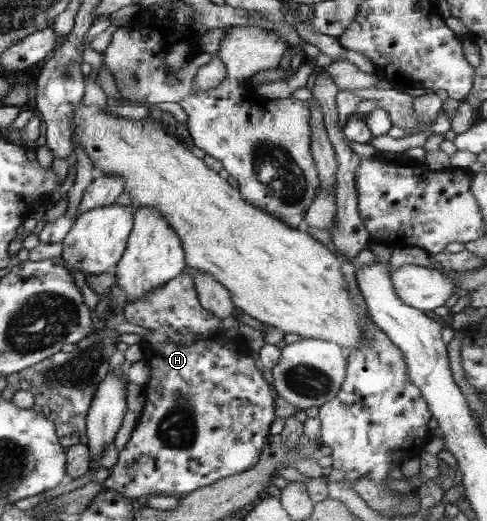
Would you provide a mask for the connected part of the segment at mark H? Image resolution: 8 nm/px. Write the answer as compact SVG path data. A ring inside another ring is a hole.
M185 273L179 274L166 285L154 288L151 292L143 295L143 298L127 303L124 308L124 315L127 322L143 328L143 340L141 340L141 345L145 350L143 359L149 365L151 375L145 384L145 404L131 432L131 438L125 444L125 448L119 451L117 463L110 468L109 475L103 480L104 488L114 490L125 498L138 503L153 495L171 495L179 498L180 494L189 494L222 478L245 472L255 466L255 463L259 462L263 446L265 446L270 435L269 426L276 417L274 400L275 397L279 397L279 394L273 389L273 384L269 385L263 378L262 371L255 365L255 359L253 360L251 357L251 351L246 344L238 336L228 337L226 330L221 328L222 318L211 314L201 306L193 277Z

